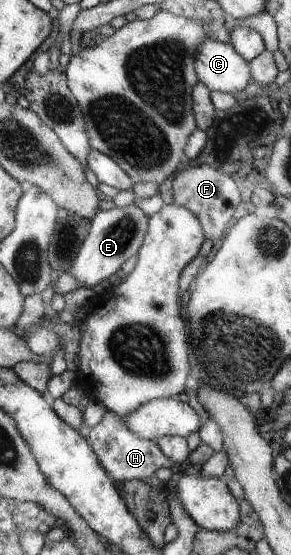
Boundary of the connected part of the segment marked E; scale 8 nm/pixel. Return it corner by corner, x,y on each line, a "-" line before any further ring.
135,204
128,207
113,207
109,211
98,211
91,221
91,231
75,261
72,262
69,270
79,281
84,283
84,288
91,288
101,281
111,277
121,269
121,265
133,257
139,250
143,237
147,233
147,215
136,207

